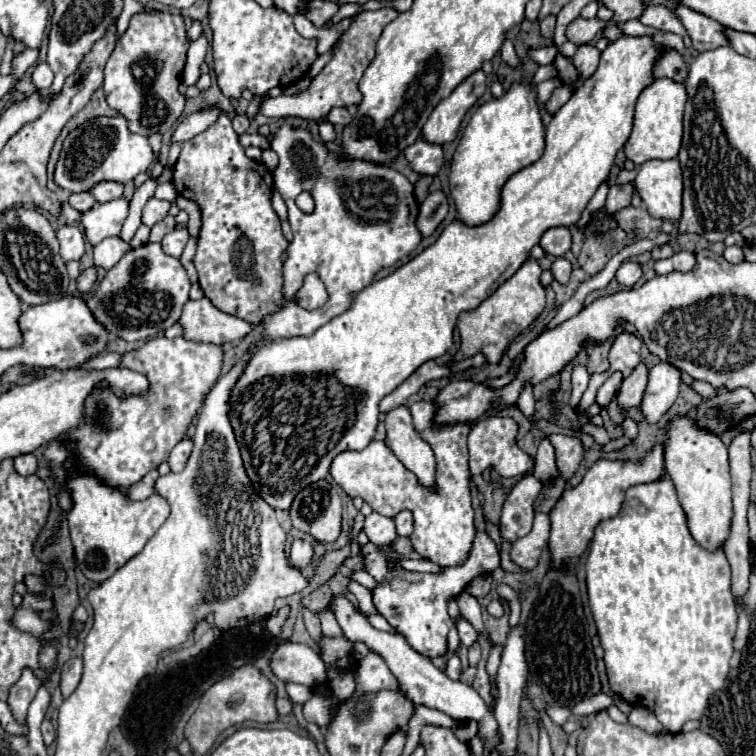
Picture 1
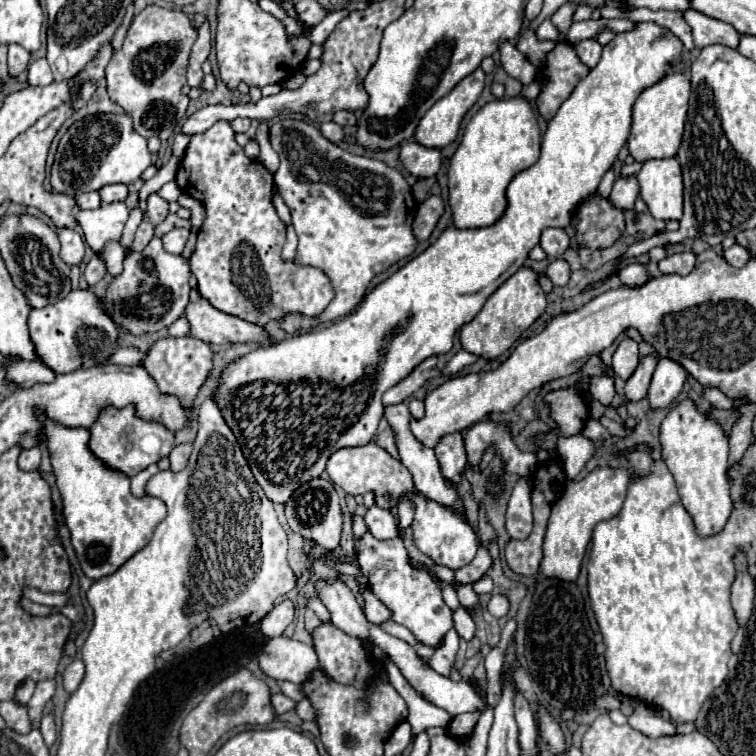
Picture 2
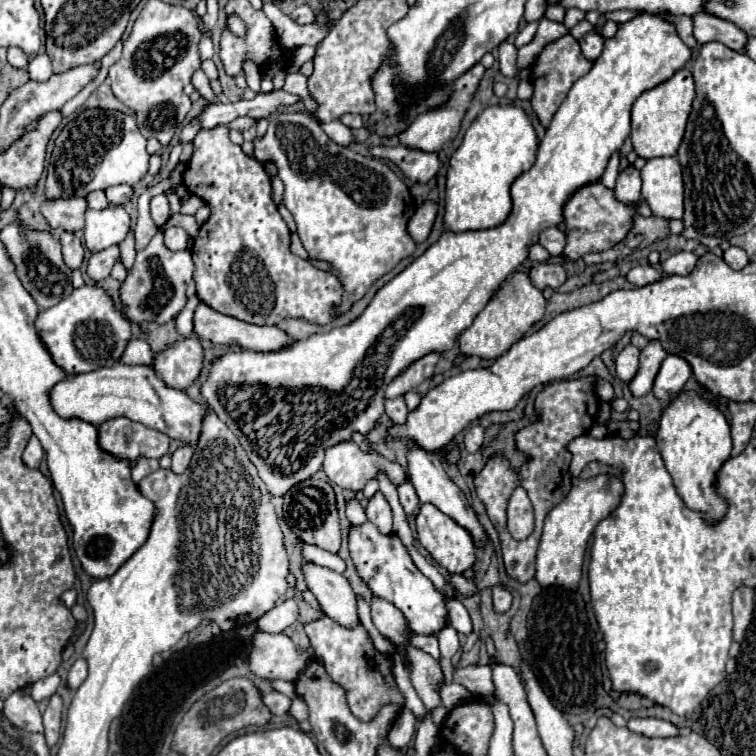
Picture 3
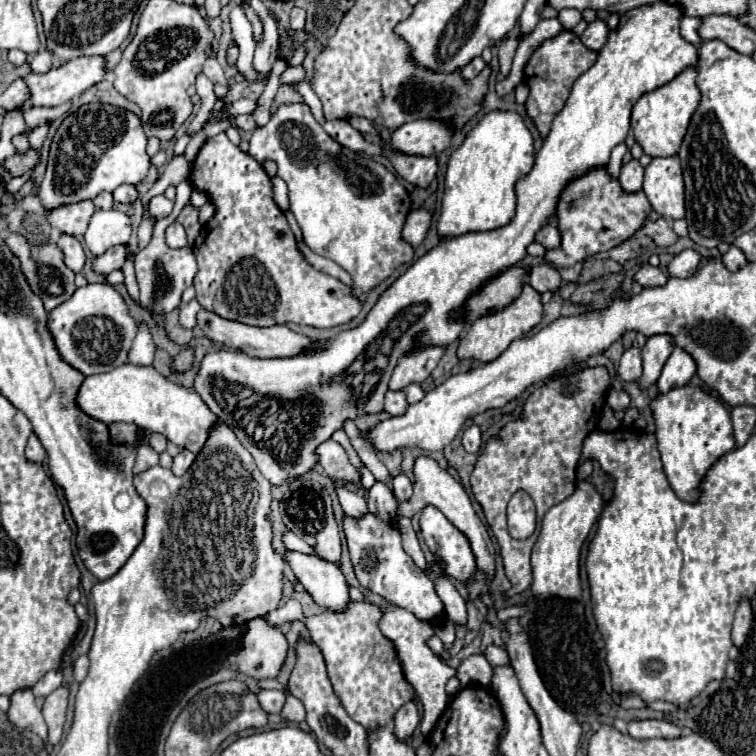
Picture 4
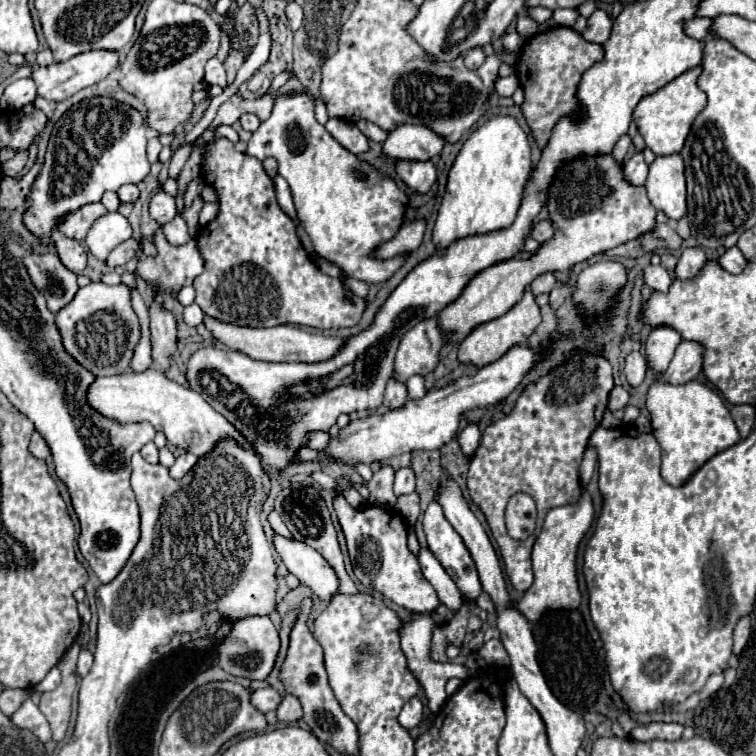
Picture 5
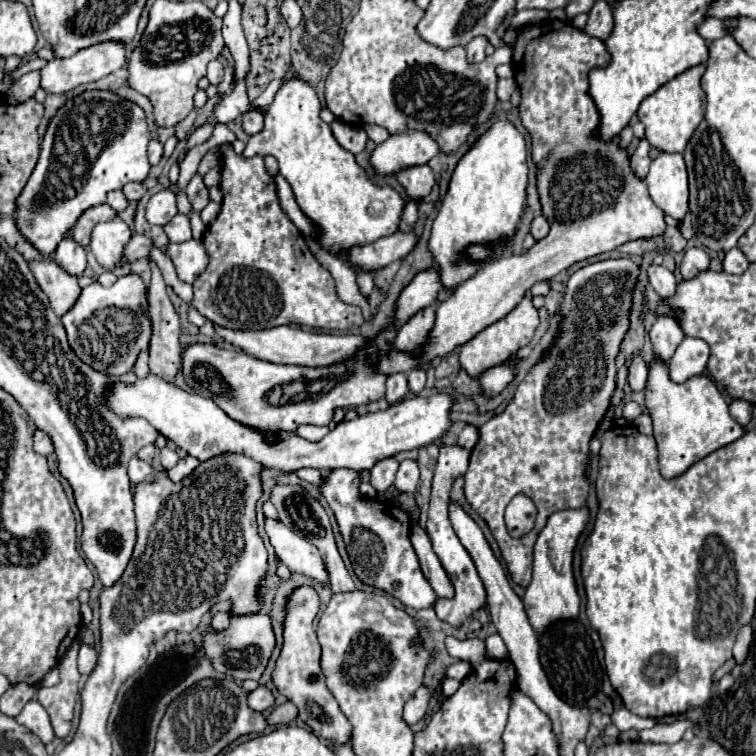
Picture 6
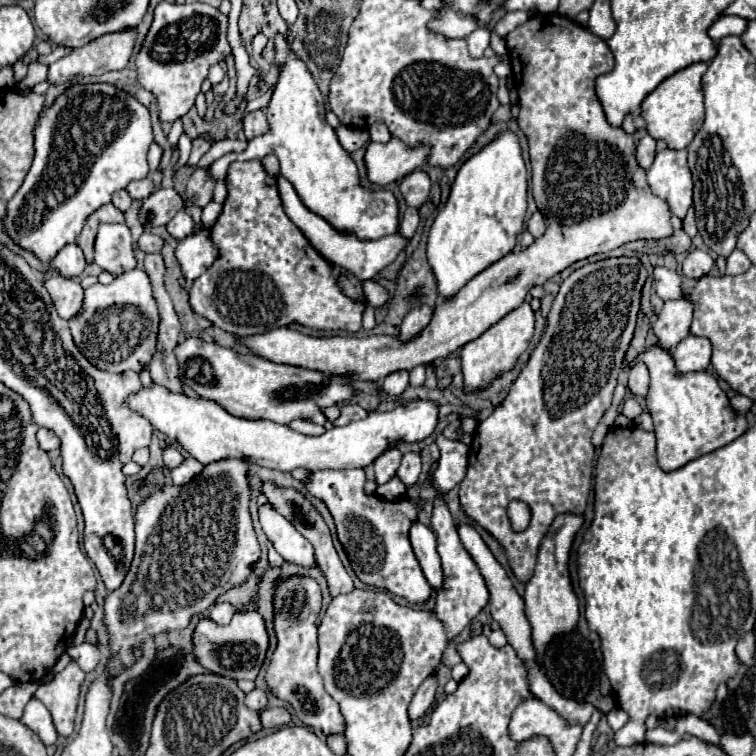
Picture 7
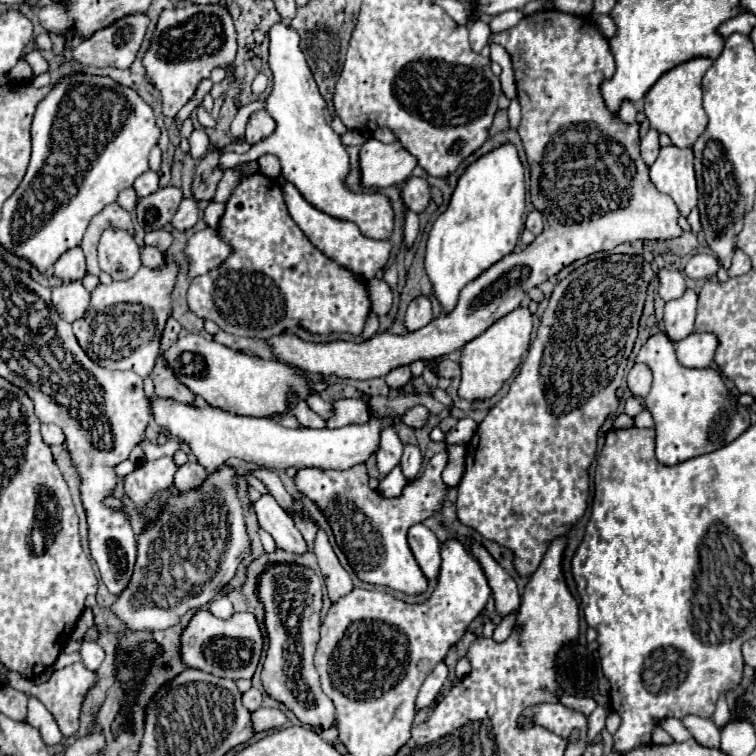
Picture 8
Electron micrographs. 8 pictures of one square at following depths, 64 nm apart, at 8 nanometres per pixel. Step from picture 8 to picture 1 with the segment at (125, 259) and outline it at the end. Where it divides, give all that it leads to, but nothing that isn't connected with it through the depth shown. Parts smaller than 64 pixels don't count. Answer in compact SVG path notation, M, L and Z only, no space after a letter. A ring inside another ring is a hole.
M106 202L106 204L96 204L88 212L82 212L80 222L84 226L88 242L96 246L108 236L120 236L126 216L128 216L128 206L122 206L122 202Z

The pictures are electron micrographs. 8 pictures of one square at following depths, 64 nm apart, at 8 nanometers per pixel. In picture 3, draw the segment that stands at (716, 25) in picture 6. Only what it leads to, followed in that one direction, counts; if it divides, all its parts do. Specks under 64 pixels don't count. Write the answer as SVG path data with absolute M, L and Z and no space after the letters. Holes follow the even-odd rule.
M668 16L668 20L672 20L672 22L676 24L678 36L684 40L686 46L692 46L692 48L698 46L698 42L696 42L696 38L694 38L694 34L692 34L694 24L692 24L692 18L690 18L690 16Z

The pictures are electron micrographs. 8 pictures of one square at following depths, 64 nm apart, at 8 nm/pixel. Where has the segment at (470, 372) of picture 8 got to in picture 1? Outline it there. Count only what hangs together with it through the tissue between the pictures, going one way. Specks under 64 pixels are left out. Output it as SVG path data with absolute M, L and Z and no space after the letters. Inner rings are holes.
M536 260L524 262L522 268L510 280L506 280L492 296L488 296L476 310L464 312L460 316L458 330L462 336L462 346L454 356L456 360L462 360L474 354L484 354L490 364L500 362L508 344L522 330L526 330L544 310L544 288L540 284L540 272L542 270Z

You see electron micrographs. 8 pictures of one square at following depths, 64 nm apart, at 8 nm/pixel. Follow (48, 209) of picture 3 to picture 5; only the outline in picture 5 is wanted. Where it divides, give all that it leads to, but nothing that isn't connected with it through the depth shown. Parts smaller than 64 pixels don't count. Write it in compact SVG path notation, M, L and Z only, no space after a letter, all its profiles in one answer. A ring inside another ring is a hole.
M96 202L96 204L86 204L84 208L72 212L72 216L66 216L64 218L64 224L60 224L60 234L68 236L68 238L74 238L78 242L84 242L90 226L94 224L94 220L98 220L100 216L108 214L106 206L102 202Z

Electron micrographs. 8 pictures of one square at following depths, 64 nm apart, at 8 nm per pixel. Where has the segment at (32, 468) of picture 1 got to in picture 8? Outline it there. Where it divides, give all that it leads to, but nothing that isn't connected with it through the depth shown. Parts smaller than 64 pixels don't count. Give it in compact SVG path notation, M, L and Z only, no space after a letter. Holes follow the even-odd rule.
M42 424L42 438L48 446L54 446L54 444L62 444L64 442L64 432L60 426L56 424Z

